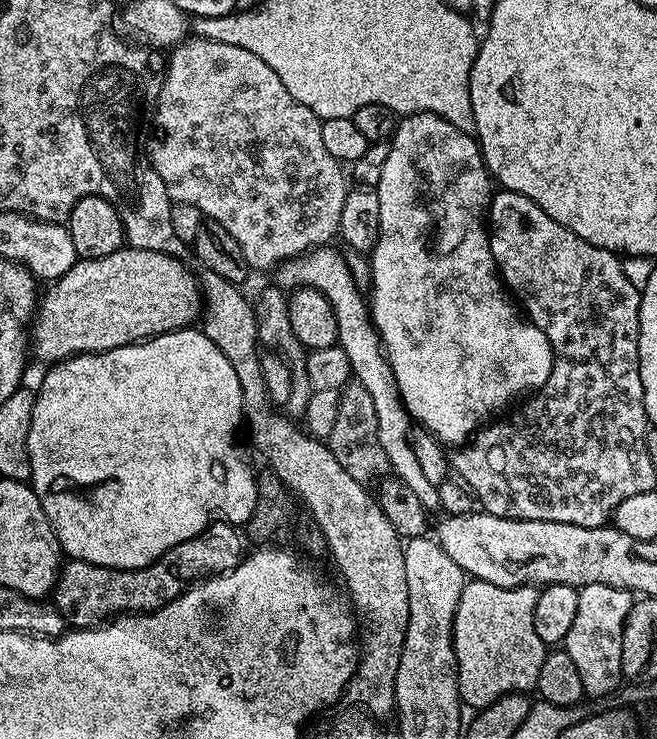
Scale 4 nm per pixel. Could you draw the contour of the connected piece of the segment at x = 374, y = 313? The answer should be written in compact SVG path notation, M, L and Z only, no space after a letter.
M416 112L413 116L403 117L390 137L386 167L382 169L382 178L374 185L374 190L378 194L378 234L376 245L370 253L370 259L372 259L371 325L376 328L380 336L383 354L387 357L393 376L397 380L401 402L412 420L417 425L427 428L441 444L463 446L476 435L479 429L485 427L493 417L500 414L495 414L495 412L502 411L507 404L515 405L521 398L539 392L546 378L550 378L552 347L546 334L522 315L521 309L506 291L500 274L496 271L494 254L490 250L488 241L490 228L486 223L486 213L494 195L494 184L490 179L488 167L484 164L484 156L480 153L480 146L475 135L458 130L458 126L446 122L446 118L429 112Z

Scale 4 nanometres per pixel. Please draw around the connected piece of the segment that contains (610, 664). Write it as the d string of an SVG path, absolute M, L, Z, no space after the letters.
M586 584L578 594L578 615L570 626L562 645L570 662L578 666L585 697L608 696L622 684L622 630L624 620L634 603L633 593L627 588Z

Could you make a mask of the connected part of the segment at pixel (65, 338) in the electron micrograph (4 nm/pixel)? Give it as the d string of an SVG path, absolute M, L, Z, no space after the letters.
M131 246L119 248L114 254L106 254L106 258L77 259L64 276L47 285L48 293L39 297L30 325L31 355L51 366L67 360L69 356L114 350L149 340L152 336L161 336L163 332L176 332L195 325L202 316L202 293L197 277L194 272L192 276L184 262L179 256Z

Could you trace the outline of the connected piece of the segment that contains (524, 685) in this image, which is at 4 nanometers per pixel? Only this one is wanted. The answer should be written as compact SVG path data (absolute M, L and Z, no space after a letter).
M481 580L465 583L454 614L452 645L460 699L467 707L479 710L512 692L528 694L535 689L546 655L546 645L534 630L534 606L539 597L530 584L503 588Z

